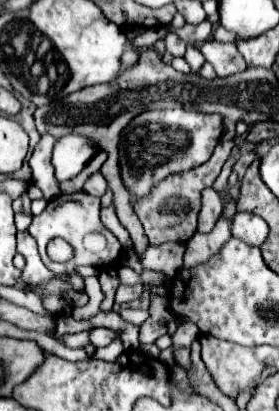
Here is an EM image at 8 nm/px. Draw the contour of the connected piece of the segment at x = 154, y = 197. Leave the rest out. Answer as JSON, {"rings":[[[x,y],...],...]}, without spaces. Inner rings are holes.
{"rings":[[[221,141],[215,147],[215,151],[207,163],[203,163],[191,171],[179,173],[179,175],[169,175],[163,183],[155,185],[147,197],[143,197],[135,203],[135,213],[143,223],[143,229],[145,229],[149,243],[165,243],[165,241],[181,241],[183,243],[195,235],[197,213],[201,207],[201,191],[205,187],[213,185],[213,181],[221,173],[223,163],[231,155],[233,147],[235,147],[233,141]]]}

